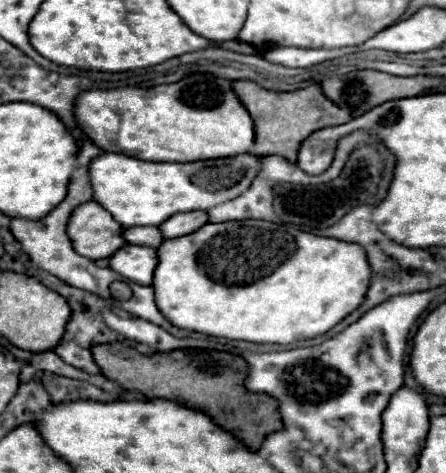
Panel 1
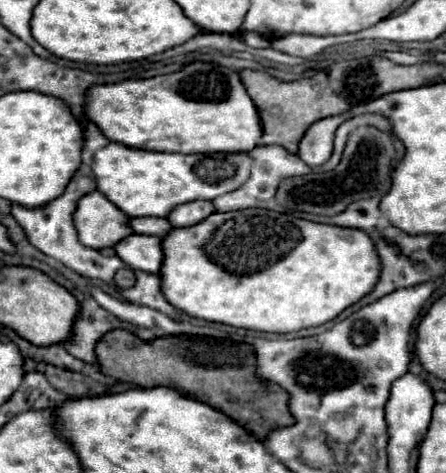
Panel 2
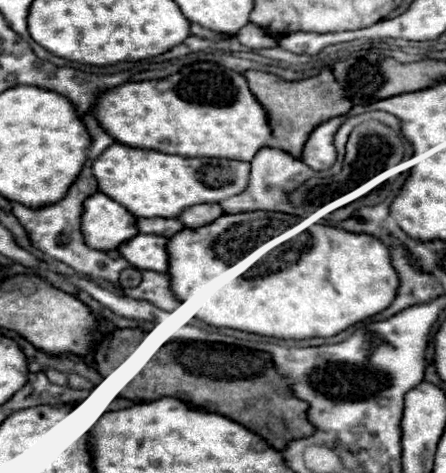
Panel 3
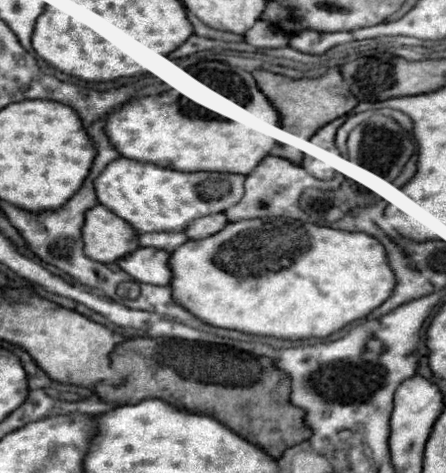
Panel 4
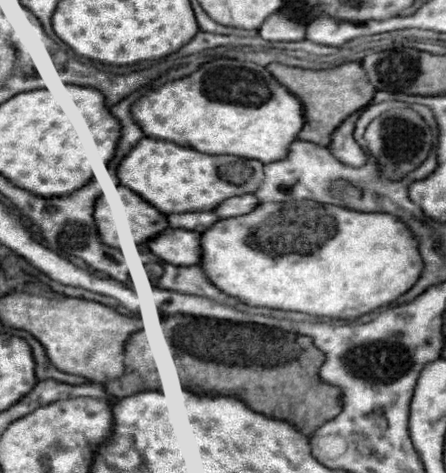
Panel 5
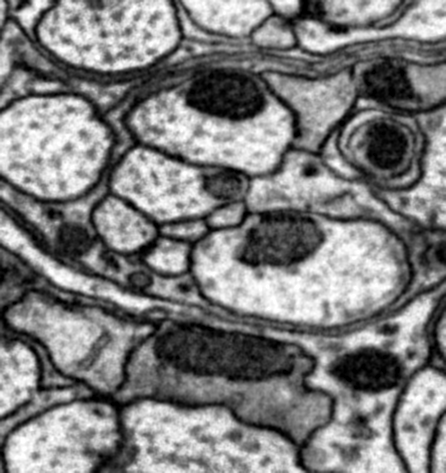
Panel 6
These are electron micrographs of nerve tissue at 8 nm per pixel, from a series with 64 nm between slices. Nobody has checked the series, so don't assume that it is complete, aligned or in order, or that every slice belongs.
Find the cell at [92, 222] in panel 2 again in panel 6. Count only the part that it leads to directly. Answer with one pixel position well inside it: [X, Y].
[124, 230]

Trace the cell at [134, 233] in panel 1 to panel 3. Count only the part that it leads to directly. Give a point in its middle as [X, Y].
[168, 228]

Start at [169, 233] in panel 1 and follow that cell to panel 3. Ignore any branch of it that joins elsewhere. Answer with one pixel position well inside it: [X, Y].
[196, 216]

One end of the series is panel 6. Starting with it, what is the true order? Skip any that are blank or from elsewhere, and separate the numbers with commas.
6, 5, 4, 3, 2, 1

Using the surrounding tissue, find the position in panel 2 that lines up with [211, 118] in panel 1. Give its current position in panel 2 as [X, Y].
[211, 109]

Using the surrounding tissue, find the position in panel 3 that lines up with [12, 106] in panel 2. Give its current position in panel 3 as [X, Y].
[8, 105]

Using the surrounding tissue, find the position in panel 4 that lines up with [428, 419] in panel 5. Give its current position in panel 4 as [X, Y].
[408, 433]

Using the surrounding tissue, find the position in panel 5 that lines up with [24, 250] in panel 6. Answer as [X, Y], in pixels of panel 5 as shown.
[27, 244]

